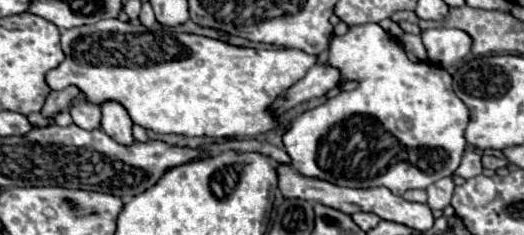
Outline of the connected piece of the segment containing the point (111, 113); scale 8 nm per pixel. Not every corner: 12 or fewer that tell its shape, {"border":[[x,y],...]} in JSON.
{"border":[[104,102],[102,130],[134,144],[132,120],[118,102]]}

